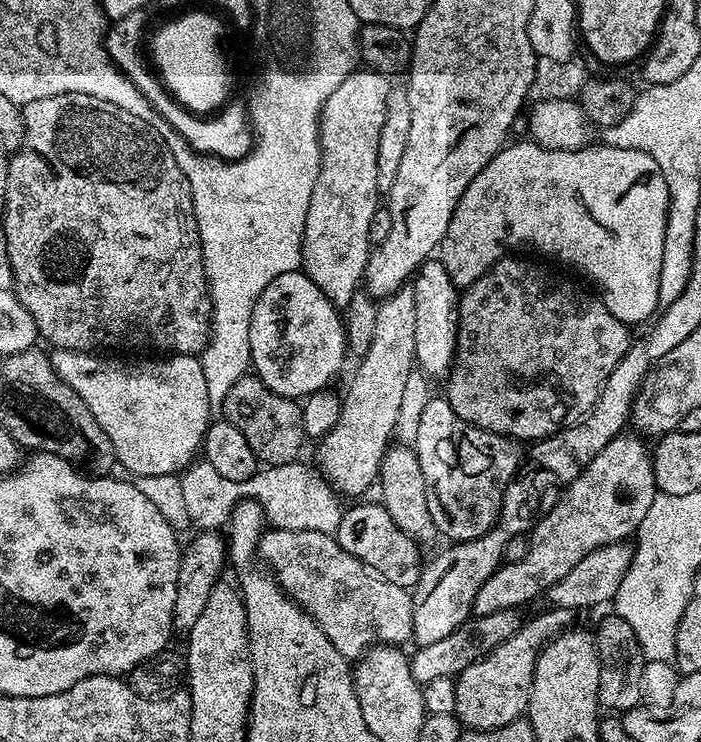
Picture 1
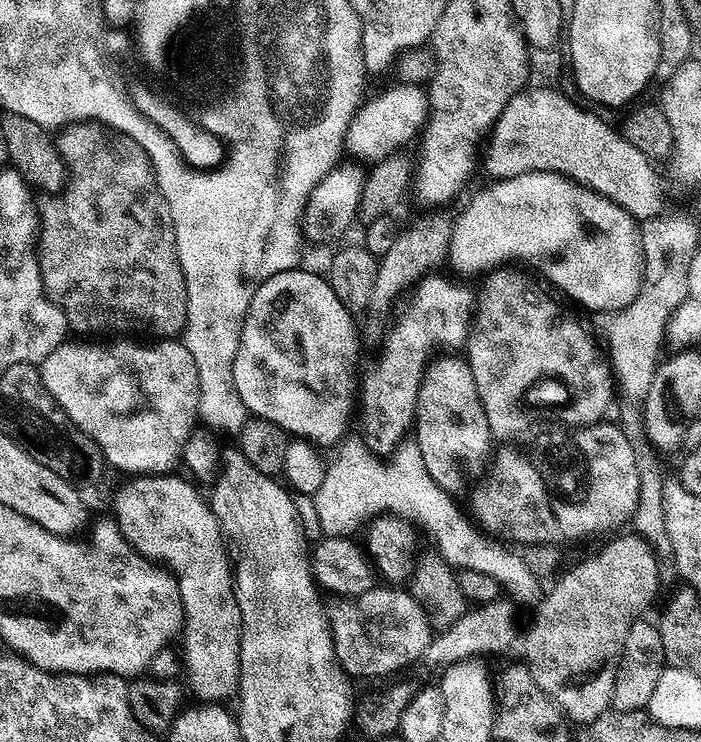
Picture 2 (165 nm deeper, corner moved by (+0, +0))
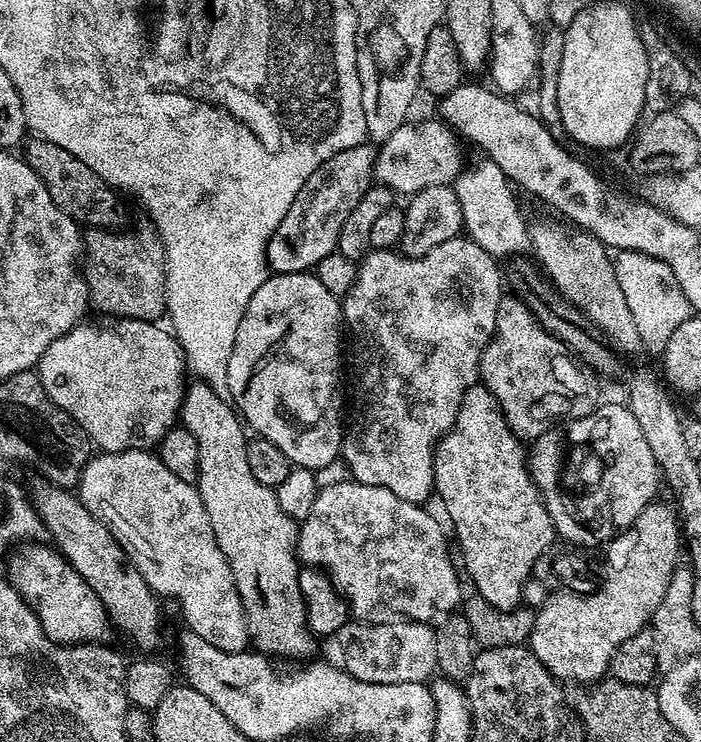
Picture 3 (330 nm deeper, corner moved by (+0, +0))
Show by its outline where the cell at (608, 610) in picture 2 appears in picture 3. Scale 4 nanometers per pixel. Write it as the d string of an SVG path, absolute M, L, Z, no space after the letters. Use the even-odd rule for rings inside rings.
M658 503L648 504L632 525L607 542L604 568L608 573L595 591L588 595L553 591L535 613L530 649L557 681L573 680L573 685L591 686L605 679L614 650L626 638L634 638L634 634L649 627L662 594L666 594L672 571L678 567L676 551L682 548L677 509L671 503Z

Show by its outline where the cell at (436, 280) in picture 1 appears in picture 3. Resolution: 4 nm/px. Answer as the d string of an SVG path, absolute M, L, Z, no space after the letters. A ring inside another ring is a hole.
M477 382L474 386L470 386L470 390L466 390L466 394L462 394L462 402L458 406L458 414L456 415L456 421L454 422L452 428L448 431L448 433L445 434L444 437L441 438L441 440L436 444L435 448L432 449L432 453L434 454L434 492L437 497L440 497L441 500L446 504L447 512L450 513L451 521L453 522L453 530L454 530L454 540L456 543L456 540L458 543L460 543L460 552L462 555L464 555L464 568L463 571L466 573L468 571L468 576L470 579L472 579L472 584L474 587L475 595L480 596L484 599L485 602L488 603L489 606L492 608L497 608L500 612L511 612L519 607L521 607L522 604L522 594L523 594L523 588L524 584L527 583L527 581L532 576L532 567L534 566L534 562L537 562L538 558L543 555L544 553L547 553L549 549L552 547L552 539L555 538L555 536L558 536L558 529L552 525L552 519L550 518L550 514L546 510L546 506L544 505L544 499L540 496L540 492L538 489L536 489L536 483L532 481L532 476L528 472L528 461L526 459L526 448L523 444L521 437L517 436L515 432L513 432L512 428L509 427L508 423L506 422L504 415L502 414L502 410L498 406L498 402L494 398L494 394L490 394L490 390L487 388L486 385L484 385L482 382Z

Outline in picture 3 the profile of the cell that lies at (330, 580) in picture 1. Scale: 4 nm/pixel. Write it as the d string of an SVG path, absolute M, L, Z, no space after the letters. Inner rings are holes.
M388 618L383 622L349 622L323 641L322 656L335 668L362 682L423 684L431 681L437 671L436 628L426 622L403 618Z

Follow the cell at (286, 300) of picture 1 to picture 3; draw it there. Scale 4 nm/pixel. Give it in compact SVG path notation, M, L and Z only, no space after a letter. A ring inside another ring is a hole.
M311 271L307 272L282 272L269 275L268 279L254 290L254 298L250 298L250 306L246 306L246 314L242 314L242 322L238 326L238 334L234 338L234 350L230 350L230 366L228 367L227 395L234 405L237 413L242 417L243 423L252 428L261 440L274 442L282 454L293 466L297 468L310 468L321 470L328 468L342 452L342 441L346 431L345 417L340 417L340 328L342 332L342 304L326 286Z

